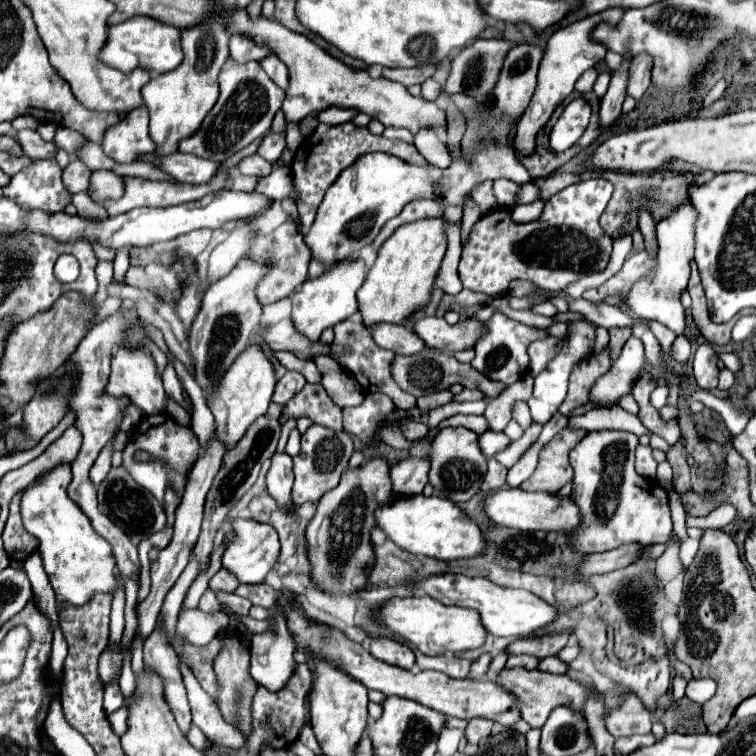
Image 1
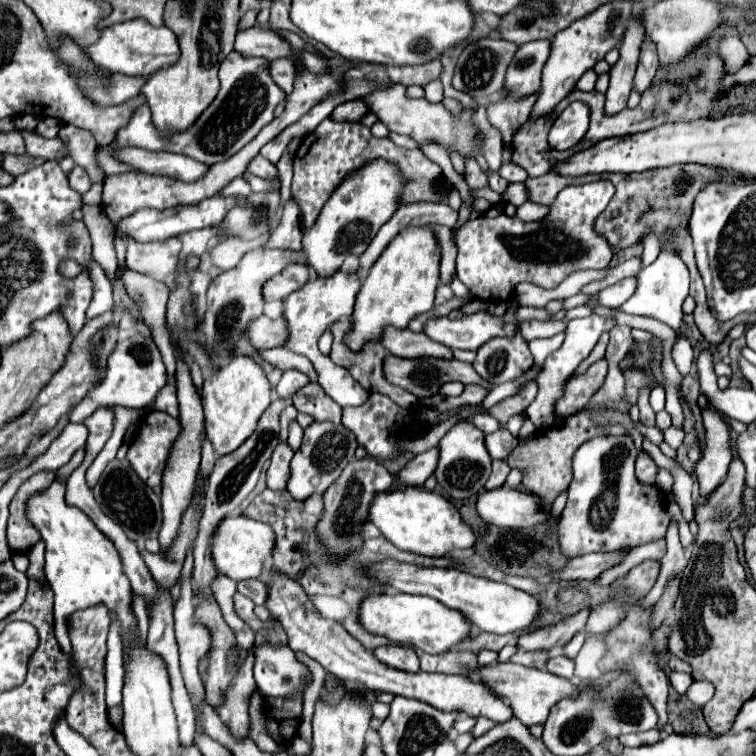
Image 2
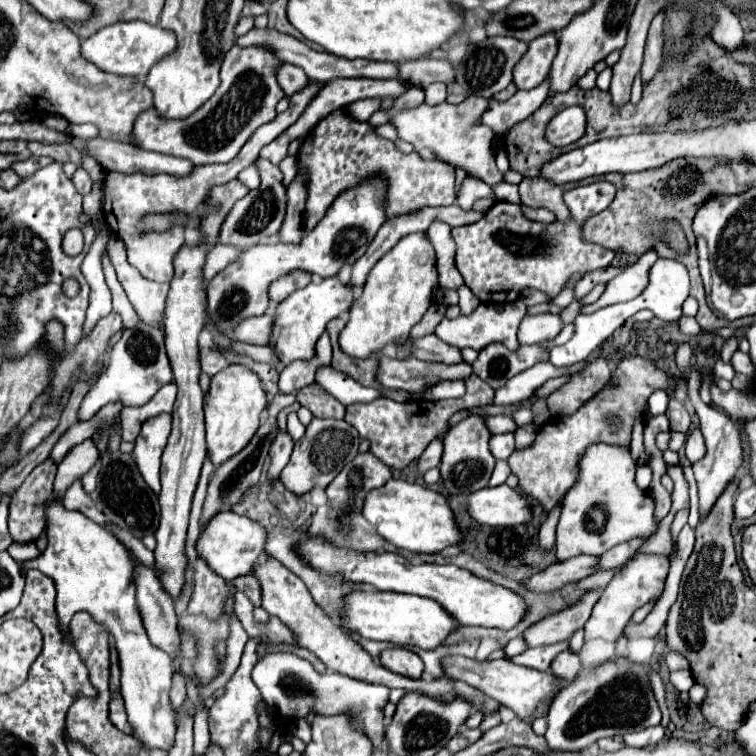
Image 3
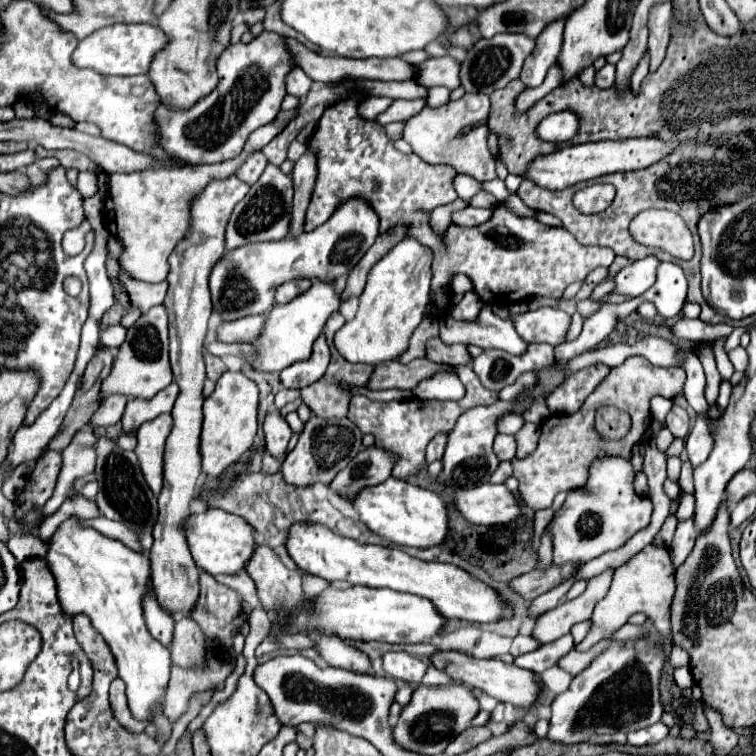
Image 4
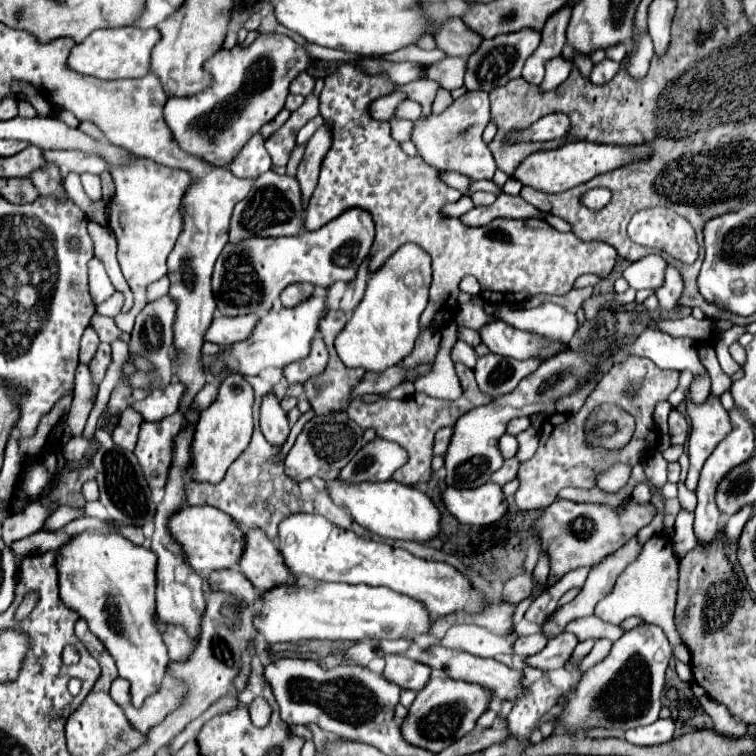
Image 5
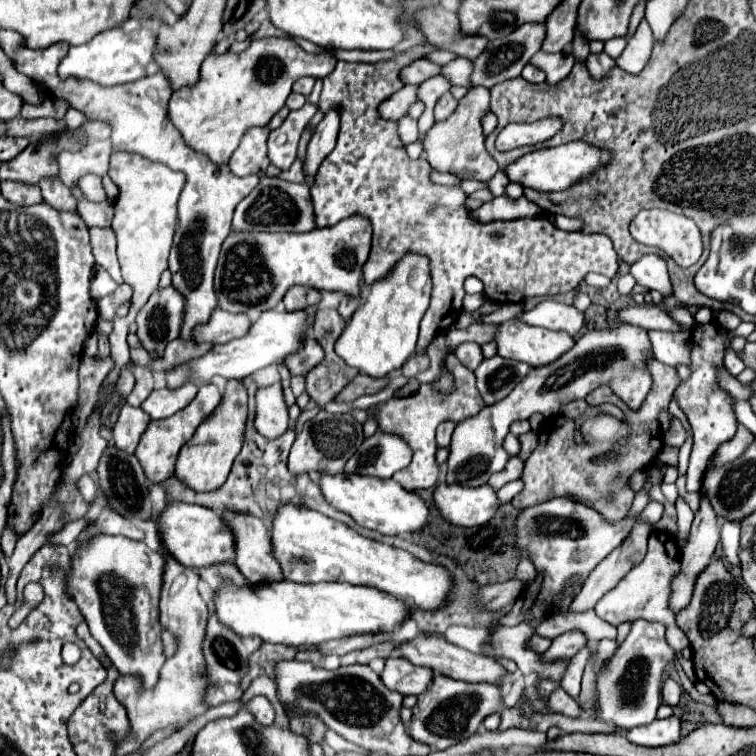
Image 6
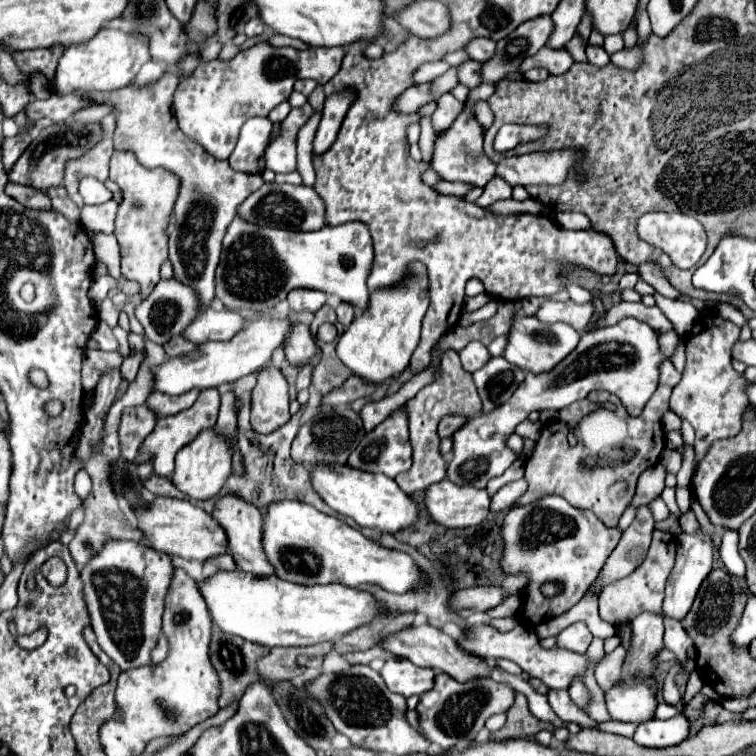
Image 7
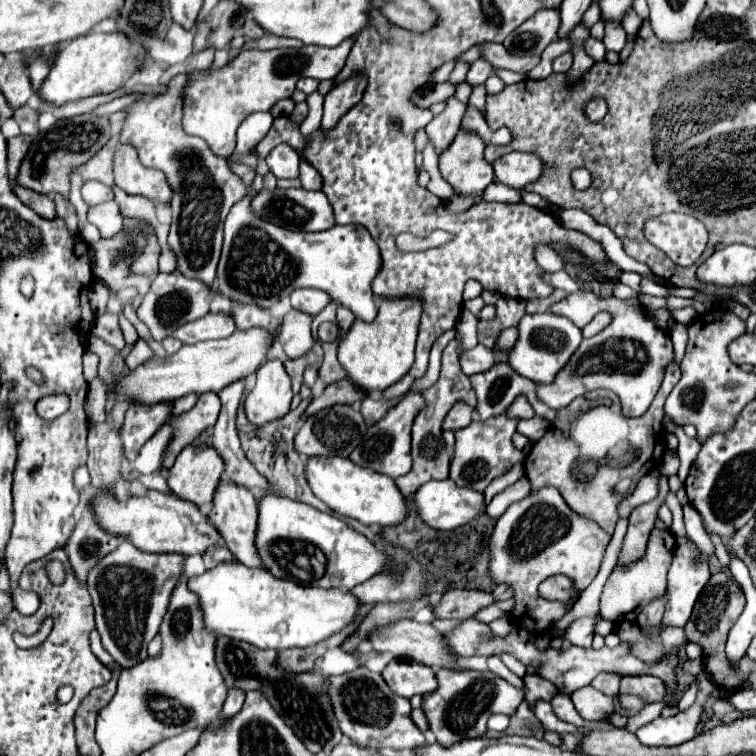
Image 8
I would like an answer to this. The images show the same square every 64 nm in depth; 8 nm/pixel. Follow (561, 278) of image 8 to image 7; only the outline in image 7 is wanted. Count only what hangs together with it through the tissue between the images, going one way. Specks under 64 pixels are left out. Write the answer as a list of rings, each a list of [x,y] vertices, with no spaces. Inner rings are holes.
[[[574,282],[566,284],[566,290],[568,290],[568,294],[570,294],[570,298],[572,298],[574,302],[588,302],[588,300],[592,300],[592,294],[590,294],[588,290],[584,290],[582,286],[574,284]]]

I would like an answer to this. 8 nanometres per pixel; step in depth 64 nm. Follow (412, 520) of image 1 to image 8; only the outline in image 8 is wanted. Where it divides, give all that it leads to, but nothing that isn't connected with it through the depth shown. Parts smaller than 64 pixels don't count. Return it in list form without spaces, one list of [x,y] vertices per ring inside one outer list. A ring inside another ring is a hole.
[[[324,456],[324,458],[308,458],[306,478],[312,492],[328,504],[340,516],[356,518],[362,524],[378,524],[398,526],[408,516],[408,504],[396,482],[384,474],[378,474],[370,468],[362,468],[348,458],[342,456]]]

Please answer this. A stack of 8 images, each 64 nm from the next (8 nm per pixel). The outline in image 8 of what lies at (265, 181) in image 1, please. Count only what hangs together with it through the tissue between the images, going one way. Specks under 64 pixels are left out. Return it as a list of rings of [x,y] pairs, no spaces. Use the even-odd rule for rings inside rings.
[[[254,112],[248,116],[238,128],[238,142],[234,154],[230,156],[230,162],[242,164],[242,156],[252,154],[252,148],[256,148],[256,144],[268,134],[272,122],[274,118],[270,112]]]

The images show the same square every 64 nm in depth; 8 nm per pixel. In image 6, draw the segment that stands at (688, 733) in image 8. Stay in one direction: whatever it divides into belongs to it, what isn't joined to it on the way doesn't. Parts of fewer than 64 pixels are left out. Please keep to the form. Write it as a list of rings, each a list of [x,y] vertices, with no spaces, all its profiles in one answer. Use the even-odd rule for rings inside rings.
[[[670,716],[666,720],[654,720],[648,726],[628,730],[626,738],[638,746],[666,746],[680,740],[680,720]]]

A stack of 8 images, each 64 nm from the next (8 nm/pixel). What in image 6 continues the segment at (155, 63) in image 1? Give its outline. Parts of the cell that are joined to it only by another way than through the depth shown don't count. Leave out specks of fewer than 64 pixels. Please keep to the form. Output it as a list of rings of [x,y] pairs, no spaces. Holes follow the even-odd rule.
[[[110,28],[96,34],[86,44],[70,46],[66,58],[58,66],[58,74],[60,78],[68,78],[68,76],[88,78],[102,86],[132,82],[146,76],[146,64],[152,60],[154,44],[156,44],[156,36],[148,28],[134,30],[134,32],[124,32],[122,28]]]

